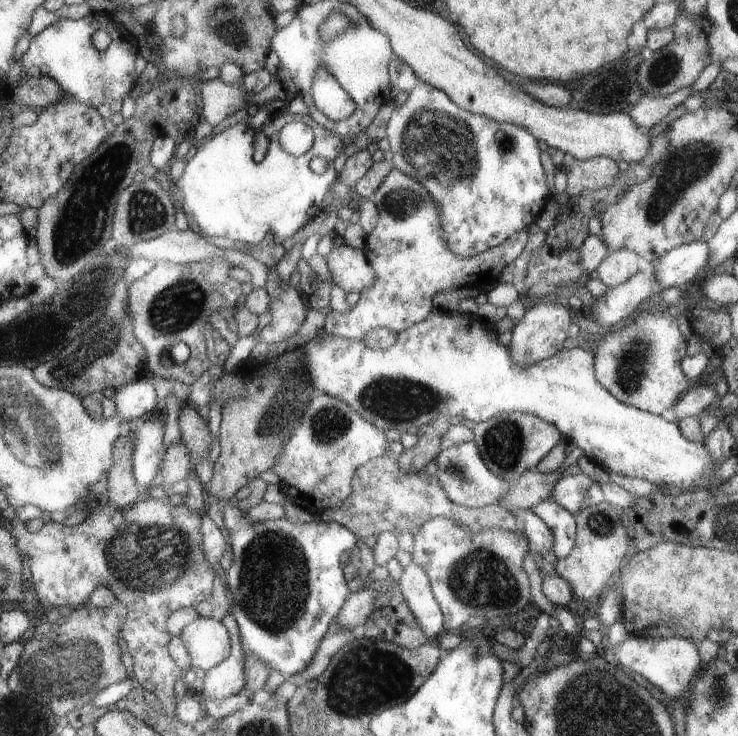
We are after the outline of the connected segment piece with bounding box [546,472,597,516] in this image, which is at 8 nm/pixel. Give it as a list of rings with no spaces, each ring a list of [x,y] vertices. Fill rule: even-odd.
[[[584,472],[573,474],[573,476],[569,474],[560,476],[546,499],[574,516],[582,508],[585,493],[593,483],[597,483],[596,479]]]

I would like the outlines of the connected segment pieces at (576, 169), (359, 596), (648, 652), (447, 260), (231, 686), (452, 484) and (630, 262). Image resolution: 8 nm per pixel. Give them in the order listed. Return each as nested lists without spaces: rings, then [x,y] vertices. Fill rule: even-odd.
[[[564,155],[566,163],[566,193],[569,197],[583,192],[585,189],[598,190],[615,183],[617,164],[609,157],[591,157],[588,159],[574,159],[571,155]]]
[[[354,587],[336,614],[335,622],[346,629],[362,625],[374,608],[375,593],[371,587]]]
[[[629,636],[617,646],[611,646],[619,667],[631,672],[631,676],[639,674],[649,684],[659,688],[667,698],[671,700],[679,698],[679,701],[681,696],[690,690],[690,684],[702,665],[696,648],[697,645],[692,640],[681,637],[645,639],[642,636]]]
[[[395,168],[381,181],[370,196],[378,210],[378,217],[371,232],[366,234],[362,251],[365,262],[372,270],[373,280],[368,287],[363,287],[350,303],[350,310],[344,313],[333,310],[325,316],[323,330],[329,334],[360,341],[366,332],[377,327],[385,327],[393,332],[405,330],[412,324],[423,320],[432,311],[431,297],[437,292],[451,287],[473,287],[482,290],[488,282],[497,280],[501,269],[509,264],[523,250],[527,242],[527,228],[513,233],[501,244],[488,248],[470,257],[458,257],[447,250],[439,236],[438,213],[435,205],[428,198],[423,185],[414,178]]]
[[[229,613],[223,620],[228,626],[232,638],[231,654],[217,666],[205,672],[200,696],[213,700],[223,700],[233,694],[245,690],[248,678],[246,675],[246,652],[240,637],[240,626],[233,613]]]
[[[463,441],[458,445],[440,449],[434,461],[431,463],[429,469],[431,473],[437,477],[446,497],[451,502],[464,507],[481,508],[489,503],[495,503],[513,484],[496,477],[485,464],[483,464],[477,447],[472,441]]]
[[[617,249],[607,253],[592,270],[589,277],[601,280],[607,287],[614,287],[630,279],[637,270],[638,256],[627,249]]]

